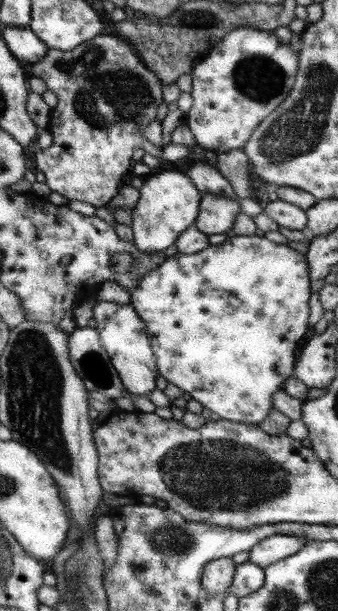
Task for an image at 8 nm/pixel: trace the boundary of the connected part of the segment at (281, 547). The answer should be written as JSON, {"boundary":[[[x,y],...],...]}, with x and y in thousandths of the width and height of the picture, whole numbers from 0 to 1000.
{"boundary":[[[796,877],[754,887],[754,892],[737,897],[728,918],[781,930],[828,915],[867,908],[902,889],[908,889],[908,882],[899,882],[899,879]]]}

